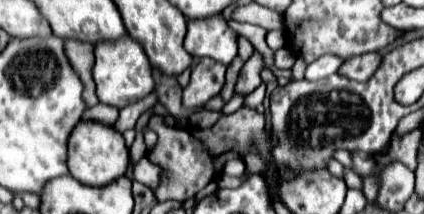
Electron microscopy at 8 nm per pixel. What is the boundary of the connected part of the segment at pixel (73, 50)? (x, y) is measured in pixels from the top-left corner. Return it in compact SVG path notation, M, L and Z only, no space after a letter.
M65 41L65 55L83 83L83 101L87 107L97 105L97 95L93 89L93 45L83 41Z

